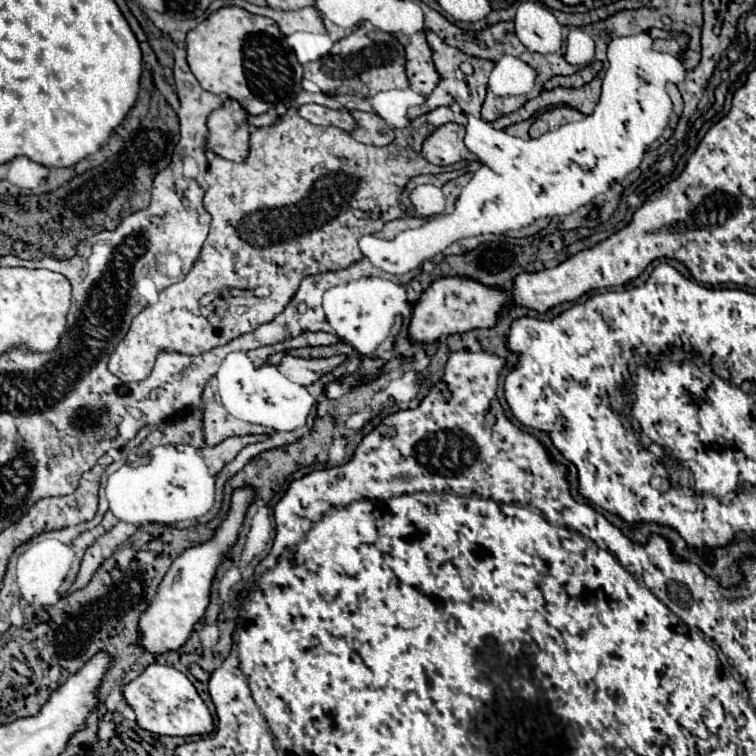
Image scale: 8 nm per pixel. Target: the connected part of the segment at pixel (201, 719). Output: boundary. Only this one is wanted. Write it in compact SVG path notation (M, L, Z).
M148 665L134 681L124 685L124 697L142 729L156 735L206 735L214 729L212 715L190 679L168 665Z

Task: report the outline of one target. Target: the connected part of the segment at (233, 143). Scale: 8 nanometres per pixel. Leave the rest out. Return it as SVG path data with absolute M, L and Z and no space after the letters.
M220 107L208 117L206 151L228 161L244 161L248 157L248 125L234 119L232 107Z

